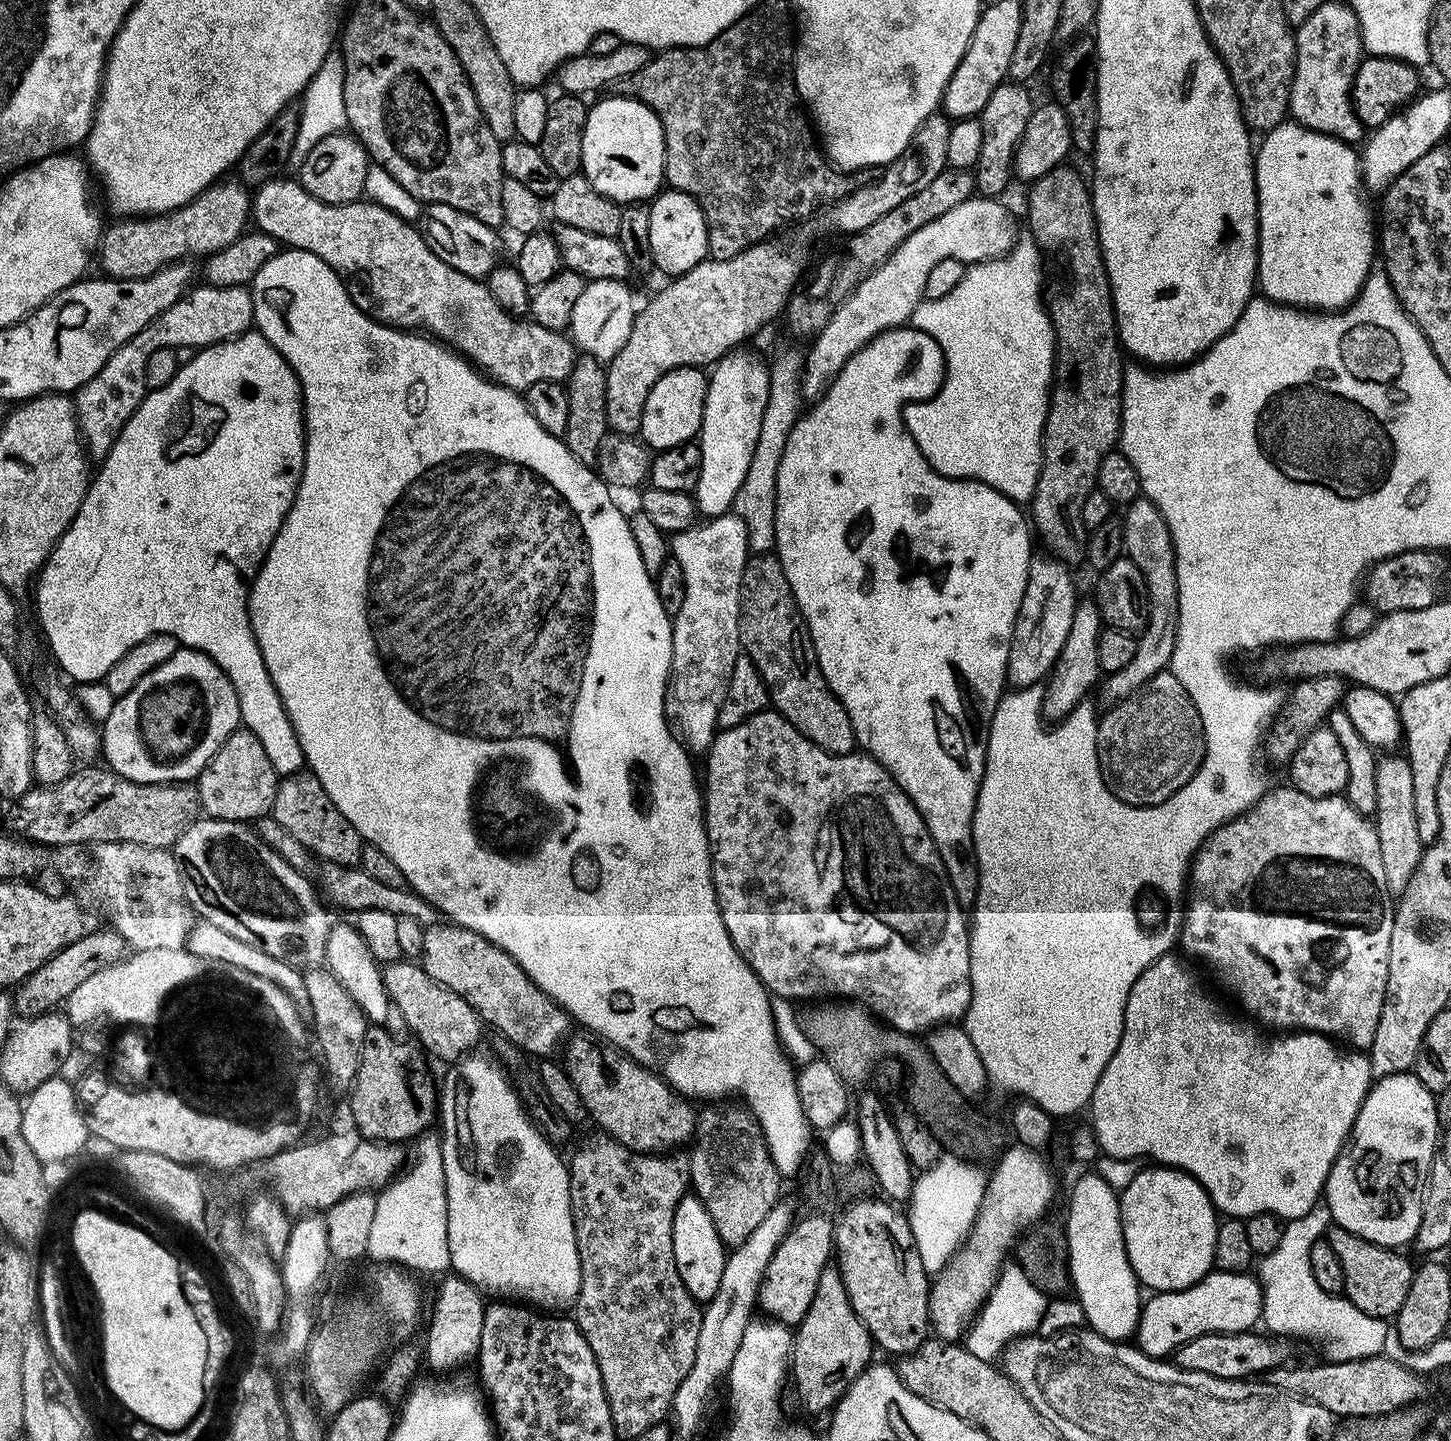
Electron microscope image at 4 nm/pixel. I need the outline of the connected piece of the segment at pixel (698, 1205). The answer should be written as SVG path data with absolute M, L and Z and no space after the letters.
M695 1194L684 1195L674 1210L672 1241L674 1242L674 1262L678 1266L678 1274L686 1290L698 1302L712 1300L722 1278L726 1245L720 1241L720 1235L714 1230L710 1214Z

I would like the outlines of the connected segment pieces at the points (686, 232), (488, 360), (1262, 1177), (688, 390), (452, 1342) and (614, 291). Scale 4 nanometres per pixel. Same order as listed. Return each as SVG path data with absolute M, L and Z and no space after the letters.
M664 190L651 201L650 204L650 250L652 251L653 265L669 277L675 278L698 266L708 256L708 223L704 221L704 212L700 203L690 194L675 190Z
M277 178L275 180L268 180L255 189L254 195L252 196L251 215L255 227L259 229L259 231L265 232L267 236L272 236L277 242L284 243L285 240L285 245L287 245L288 248L301 248L310 254L314 254L318 258L322 258L322 262L329 264L335 272L341 274L347 274L347 272L361 272L361 274L364 275L365 282L368 283L368 292L372 295L372 308L370 307L371 315L379 320L381 324L386 324L401 330L423 330L425 333L431 334L439 343L463 356L473 368L483 373L487 379L500 384L504 388L526 390L530 386L534 386L534 382L554 382L558 384L567 381L569 374L572 372L572 367L576 365L578 359L578 352L574 347L573 341L569 339L564 332L555 332L546 326L529 322L524 318L517 318L507 312L506 309L500 306L498 301L495 300L494 294L490 292L487 283L485 283L483 279L462 274L458 270L454 270L454 266L442 262L442 258L438 258L436 249L428 243L423 231L421 231L415 223L404 220L403 217L398 214L383 208L380 204L372 203L372 201L367 198L351 200L348 204L327 204L311 196L299 179L284 179L285 178Z
M1168 954L1152 964L1134 982L1126 998L1124 1025L1118 1046L1108 1059L1108 1065L1096 1083L1090 1101L1092 1112L1091 1131L1101 1153L1113 1156L1116 1160L1132 1160L1135 1156L1153 1156L1153 1161L1164 1166L1183 1170L1199 1182L1208 1191L1217 1213L1228 1218L1251 1218L1271 1214L1281 1221L1289 1222L1305 1215L1321 1199L1324 1186L1336 1157L1340 1155L1349 1139L1356 1113L1368 1095L1370 1081L1373 1079L1372 1066L1367 1055L1360 1050L1339 1052L1327 1035L1311 1030L1292 1030L1287 1034L1272 1034L1267 1040L1260 1032L1255 1032L1248 1024L1240 1020L1231 1020L1223 1016L1216 1008L1208 1005L1208 1000L1196 989L1192 976L1175 960L1175 955Z
M675 368L658 382L654 382L654 390L646 398L646 406L642 410L639 439L649 449L659 450L687 444L695 441L700 435L704 399L708 393L708 376L700 368Z
M457 1274L445 1275L441 1280L426 1334L426 1360L434 1370L450 1370L466 1358L479 1355L486 1302L475 1285Z
M589 280L585 283L582 295L574 306L570 325L571 339L583 355L607 362L616 357L622 346L626 346L626 338L630 338L638 311L637 305L632 305L632 292L628 286L622 280Z

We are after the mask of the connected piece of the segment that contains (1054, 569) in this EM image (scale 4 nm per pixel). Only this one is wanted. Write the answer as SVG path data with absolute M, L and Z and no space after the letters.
M1033 555L1028 567L1026 590L1016 616L1010 654L1006 661L1007 683L1020 690L1039 685L1039 680L1044 675L1045 679L1055 669L1072 629L1074 610L1078 603L1076 588L1068 573L1069 565L1055 555L1045 555Z

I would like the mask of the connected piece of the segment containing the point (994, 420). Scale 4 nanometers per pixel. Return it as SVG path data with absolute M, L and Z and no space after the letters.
M1017 239L1016 244L1006 256L1000 256L997 260L984 260L980 264L965 267L962 282L958 282L958 286L954 286L954 290L950 290L946 298L921 300L910 321L911 327L933 336L944 352L944 381L938 394L931 396L929 400L917 400L904 406L904 424L908 428L908 433L914 438L918 450L922 450L928 464L938 474L948 476L951 480L976 480L979 484L990 486L1003 496L1009 496L1010 499L1017 502L1029 499L1030 482L1035 482L1040 477L1044 423L1048 417L1048 398L1052 391L1052 378L1056 366L1056 335L1042 296L1040 300L1040 287L1044 284L1044 264L1040 261L1040 256L1042 257L1042 249L1035 240Z

